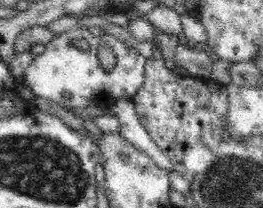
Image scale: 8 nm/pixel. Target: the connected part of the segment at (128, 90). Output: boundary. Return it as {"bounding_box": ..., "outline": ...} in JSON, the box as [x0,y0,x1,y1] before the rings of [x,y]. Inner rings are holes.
{"bounding_box":[23,28,147,108],"outline":[[[86,28],[75,29],[66,33],[56,35],[52,42],[45,45],[45,50],[41,54],[33,55],[32,62],[26,68],[23,78],[30,86],[32,93],[36,97],[45,98],[64,108],[88,108],[88,106],[100,106],[102,108],[110,108],[116,104],[118,98],[132,100],[142,88],[145,79],[145,64],[147,56],[143,52],[128,47],[128,43],[114,38],[111,35],[93,36]],[[100,49],[112,49],[116,57],[116,64],[112,70],[106,70],[98,59]]]}

